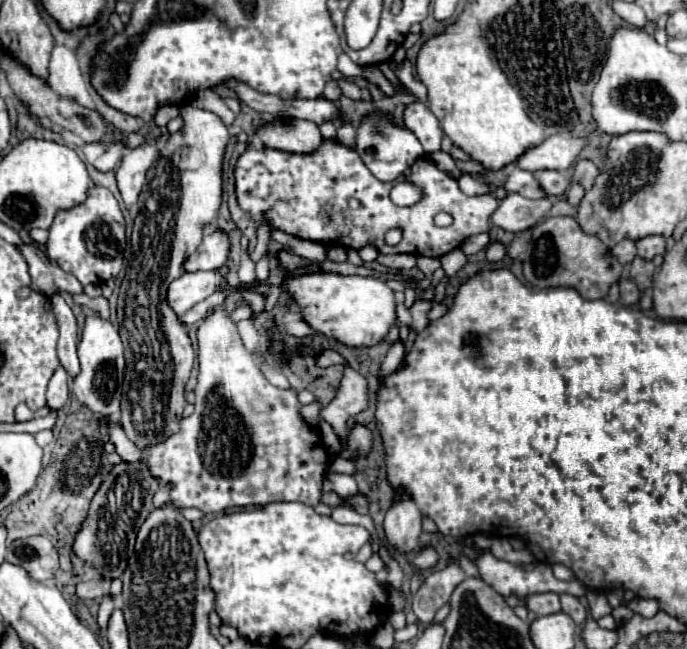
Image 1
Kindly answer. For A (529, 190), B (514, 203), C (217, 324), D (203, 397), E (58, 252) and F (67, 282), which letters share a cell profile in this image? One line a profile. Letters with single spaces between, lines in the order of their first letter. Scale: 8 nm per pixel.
A
B
C D
E
F

